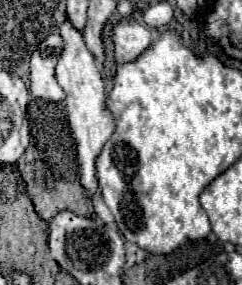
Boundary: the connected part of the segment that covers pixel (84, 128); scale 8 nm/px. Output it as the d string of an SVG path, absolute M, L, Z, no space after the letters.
M65 19L63 23L59 23L59 35L63 39L63 49L55 67L55 77L61 85L61 89L67 93L67 117L69 117L69 127L71 133L77 141L77 157L81 163L81 185L93 195L99 195L97 189L97 179L95 179L95 159L103 147L103 143L111 137L115 123L111 119L111 113L105 107L105 83L101 79L99 67L95 63L95 57L91 55L91 51L87 51L87 45L83 43L83 35L81 31L75 31L75 27L71 27L71 21Z

